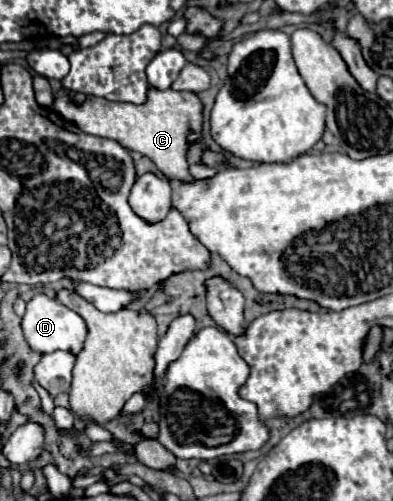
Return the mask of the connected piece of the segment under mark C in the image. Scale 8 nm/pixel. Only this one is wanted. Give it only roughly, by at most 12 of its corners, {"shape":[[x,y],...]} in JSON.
{"shape":[[149,89],[147,103],[61,91],[53,109],[83,133],[149,157],[193,183],[187,135],[201,133],[195,93]]}

